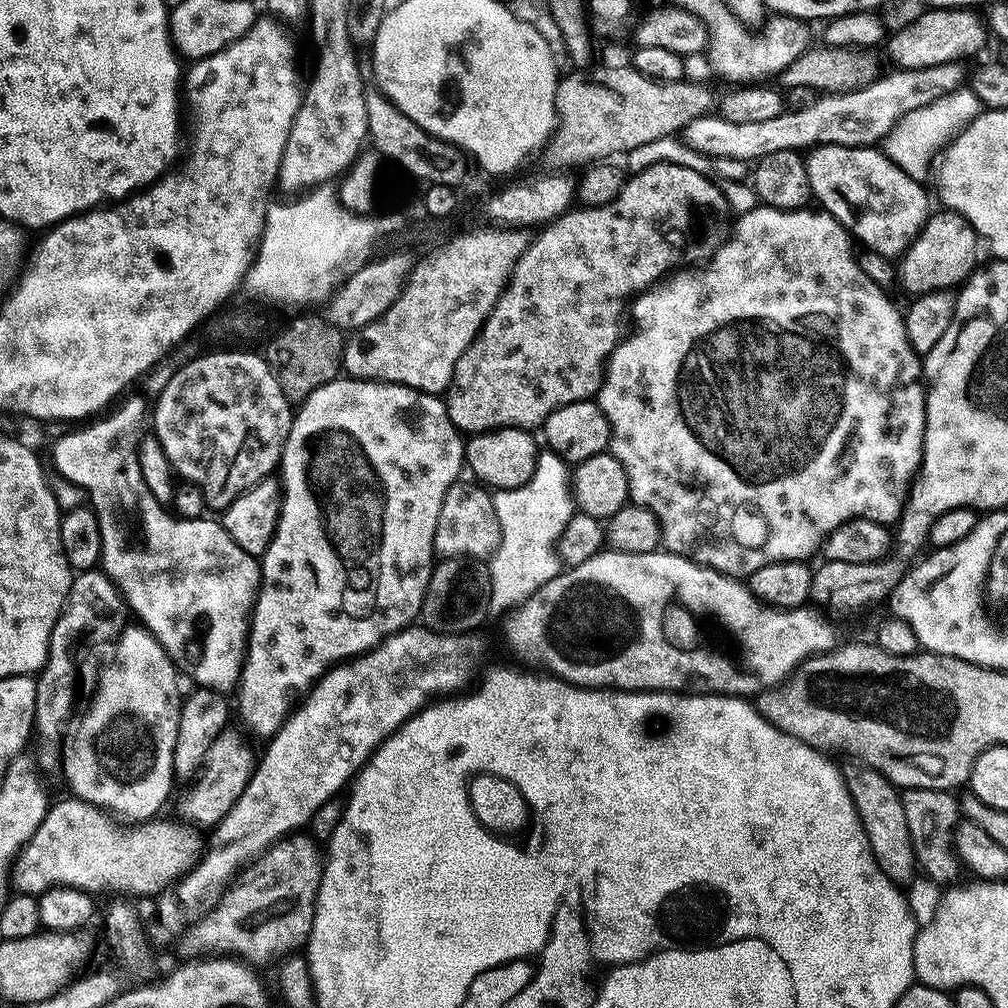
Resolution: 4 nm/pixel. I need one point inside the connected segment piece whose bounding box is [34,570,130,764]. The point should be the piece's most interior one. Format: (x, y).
(94, 610)

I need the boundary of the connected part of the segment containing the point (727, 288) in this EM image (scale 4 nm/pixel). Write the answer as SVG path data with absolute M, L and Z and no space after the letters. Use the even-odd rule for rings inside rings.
M757 206L749 212L741 212L735 217L728 233L728 239L719 245L711 253L709 262L705 268L688 268L685 272L676 270L667 278L655 283L647 292L640 293L630 304L630 320L636 323L636 329L627 335L617 344L612 351L612 356L608 360L608 367L604 370L604 381L600 384L600 391L596 393L594 399L600 405L602 414L610 422L612 431L612 442L610 451L613 456L622 462L622 466L628 475L628 494L631 503L641 504L643 508L649 508L656 515L660 522L660 534L662 544L667 551L677 552L680 556L690 558L699 564L705 564L708 568L718 570L727 576L737 578L748 578L754 570L762 570L762 566L770 566L770 562L782 562L783 560L803 560L807 561L808 556L812 556L821 551L824 547L824 539L838 526L842 526L851 520L869 520L878 522L885 526L892 526L899 521L904 514L904 509L908 502L908 497L912 491L913 483L919 473L920 463L924 457L924 431L926 430L926 381L924 375L924 365L921 353L910 346L906 326L904 325L904 312L899 308L883 287L875 284L864 272L861 257L856 256L852 249L854 245L853 237L849 229L843 224L839 224L832 215L823 210L811 212L811 207L796 209L778 209L767 206Z

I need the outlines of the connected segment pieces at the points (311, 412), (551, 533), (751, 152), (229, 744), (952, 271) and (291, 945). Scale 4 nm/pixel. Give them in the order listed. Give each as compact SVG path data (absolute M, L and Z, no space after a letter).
M337 378L326 382L326 386L318 386L318 390L314 390L314 394L307 396L304 403L295 409L278 469L282 489L280 521L270 546L259 557L260 589L252 608L252 618L248 621L248 650L244 658L244 669L240 672L236 700L234 696L235 711L236 708L240 711L241 722L254 735L264 736L263 738L273 736L324 673L351 660L353 656L362 656L376 648L385 638L409 627L419 617L426 586L432 577L436 551L434 530L438 530L442 504L450 486L461 479L460 471L465 471L465 443L460 429L454 426L454 422L450 422L447 403L439 395L419 392L405 384L388 384L385 380Z
M547 450L537 455L536 469L528 482L517 488L493 491L492 501L498 514L500 544L488 564L492 579L490 609L493 613L504 614L530 598L542 585L550 582L550 578L562 571L557 544L578 505L570 483L569 465L560 456Z
M955 60L954 62L942 62L942 66L926 66L925 68L901 68L899 70L892 70L892 73L882 74L874 82L870 82L865 88L855 88L853 92L829 92L827 94L817 95L816 100L810 102L809 105L804 107L793 107L791 110L785 110L782 114L778 114L778 118L770 118L767 122L730 122L719 114L709 114L707 116L699 116L694 118L683 130L682 139L689 148L693 148L694 151L700 152L704 156L711 156L713 158L719 158L719 156L725 156L728 160L751 160L751 162L757 162L763 159L764 156L774 154L775 151L796 151L811 150L816 147L817 144L845 144L851 148L859 148L861 146L872 146L877 142L883 141L887 136L888 131L894 127L897 122L901 120L906 114L910 114L910 110L918 110L918 106L926 106L930 102L934 102L938 98L942 98L946 94L950 94L956 88L963 88L966 84L966 76L964 80L964 67L965 65L961 61Z
M229 726L212 739L204 765L200 767L194 782L185 787L189 788L181 794L180 801L176 804L176 812L180 815L177 817L188 826L199 826L208 830L219 824L223 816L232 809L234 802L242 798L242 790L246 790L250 782L252 771L258 763L258 752L255 752L234 728Z
M947 210L933 211L916 241L899 261L899 287L904 287L912 298L928 292L959 289L981 263L980 248L982 252L982 241L965 216Z
M289 834L278 843L271 844L224 888L219 899L179 937L181 957L207 958L213 954L231 954L253 966L261 966L271 960L279 962L285 956L303 949L314 922L316 895L324 873L324 861L321 845L308 834Z

